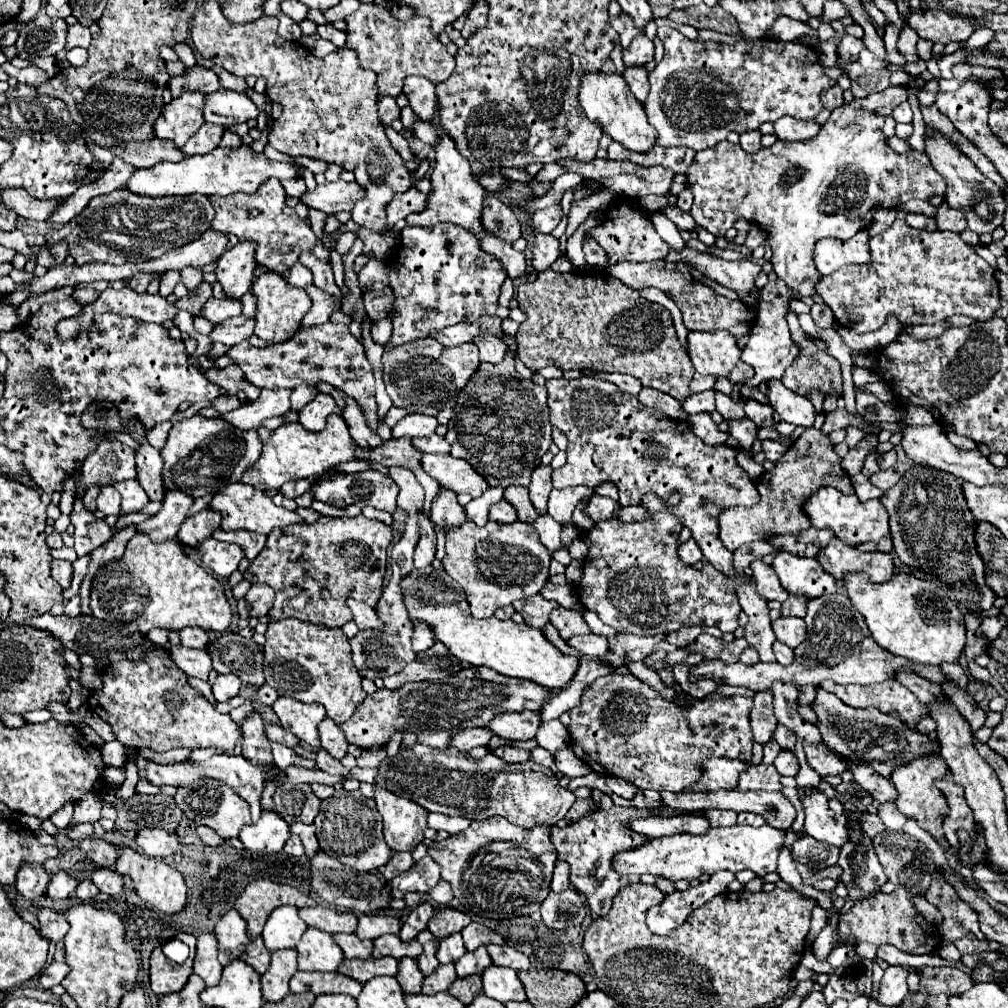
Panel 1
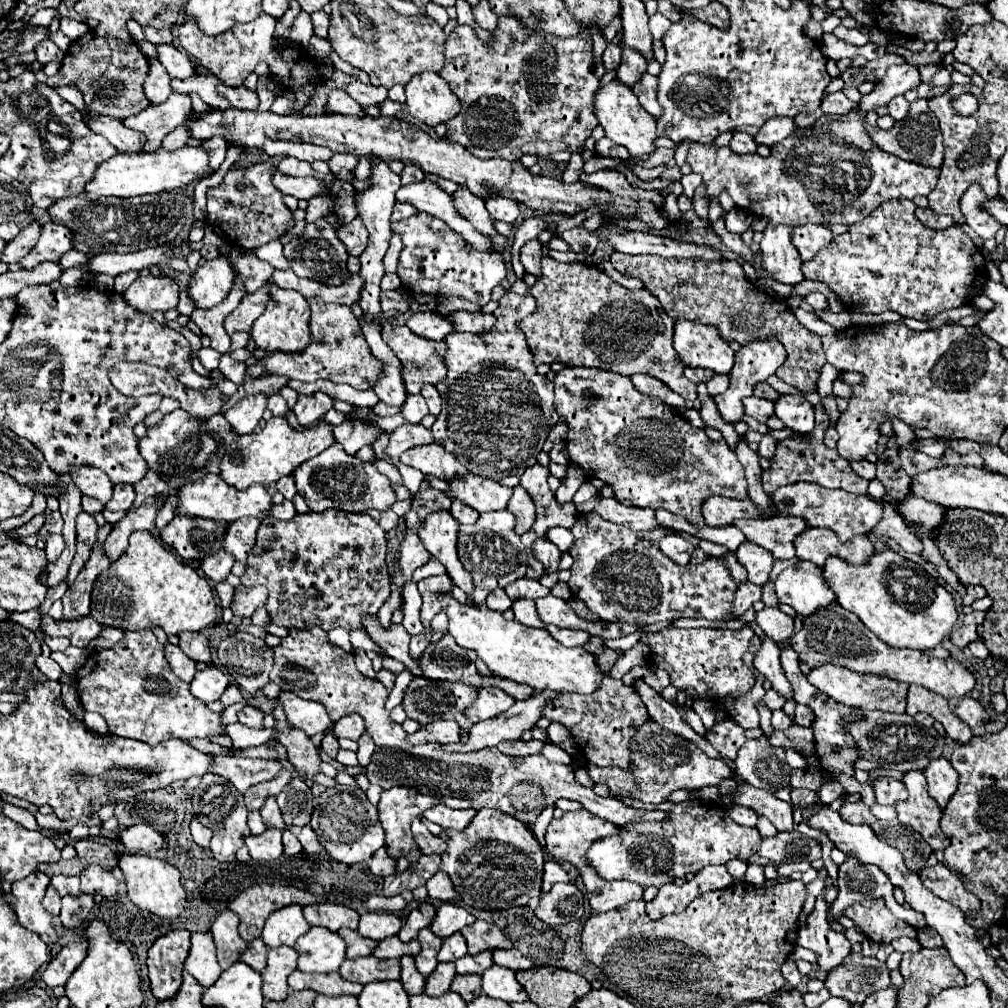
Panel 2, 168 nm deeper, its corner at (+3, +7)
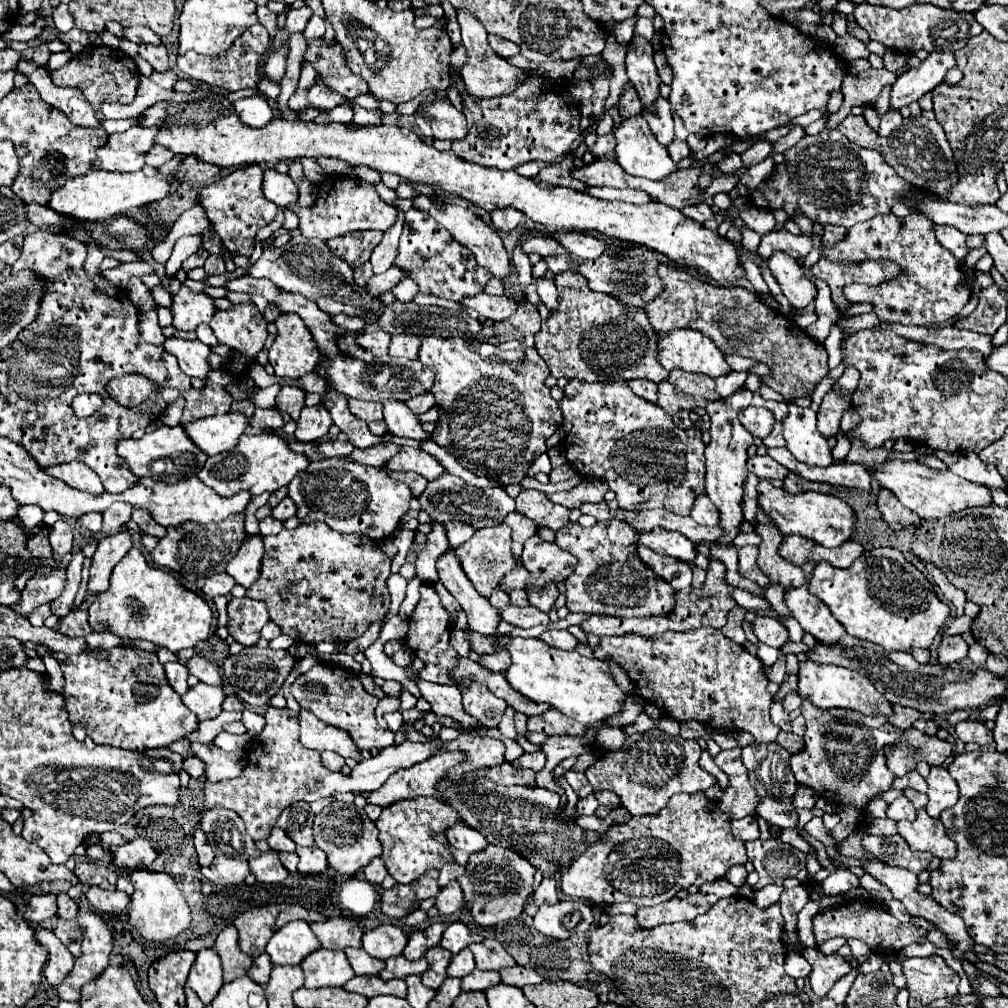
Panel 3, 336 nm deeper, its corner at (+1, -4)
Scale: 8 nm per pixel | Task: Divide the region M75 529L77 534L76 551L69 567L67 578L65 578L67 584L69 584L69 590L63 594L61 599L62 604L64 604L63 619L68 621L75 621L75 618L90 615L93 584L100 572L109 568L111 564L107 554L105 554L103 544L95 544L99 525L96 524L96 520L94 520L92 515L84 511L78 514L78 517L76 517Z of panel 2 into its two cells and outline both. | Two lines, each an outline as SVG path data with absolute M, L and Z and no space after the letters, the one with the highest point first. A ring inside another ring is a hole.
M83 511L76 517L75 529L77 534L76 551L69 567L67 578L65 578L69 585L75 582L76 575L80 573L85 562L88 561L92 547L95 546L99 525L96 524L96 520L94 520L92 515Z
M96 543L88 561L76 575L75 582L69 585L69 590L63 594L61 601L64 604L64 620L75 621L75 618L90 615L93 584L100 572L109 568L110 564L103 544Z

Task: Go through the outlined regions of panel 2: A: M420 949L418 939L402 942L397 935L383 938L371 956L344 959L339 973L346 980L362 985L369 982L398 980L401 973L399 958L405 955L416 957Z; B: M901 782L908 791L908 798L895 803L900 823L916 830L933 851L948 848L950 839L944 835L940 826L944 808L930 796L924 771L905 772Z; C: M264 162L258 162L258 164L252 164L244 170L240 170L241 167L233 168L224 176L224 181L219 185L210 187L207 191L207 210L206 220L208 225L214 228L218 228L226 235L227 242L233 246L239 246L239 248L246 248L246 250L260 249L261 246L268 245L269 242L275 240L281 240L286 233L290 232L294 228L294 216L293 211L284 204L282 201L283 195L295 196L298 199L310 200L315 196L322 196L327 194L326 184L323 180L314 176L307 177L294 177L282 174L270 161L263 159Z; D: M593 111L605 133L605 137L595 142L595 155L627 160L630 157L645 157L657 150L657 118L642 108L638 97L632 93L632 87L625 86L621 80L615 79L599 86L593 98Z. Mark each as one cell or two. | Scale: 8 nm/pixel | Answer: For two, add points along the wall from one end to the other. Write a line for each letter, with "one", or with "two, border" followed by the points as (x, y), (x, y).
A: two, border (372, 955), (381, 958), (398, 959)
B: one
C: two, border (277, 169), (272, 174), (271, 181), (283, 194)
D: two, border (605, 137), (622, 145), (630, 156)

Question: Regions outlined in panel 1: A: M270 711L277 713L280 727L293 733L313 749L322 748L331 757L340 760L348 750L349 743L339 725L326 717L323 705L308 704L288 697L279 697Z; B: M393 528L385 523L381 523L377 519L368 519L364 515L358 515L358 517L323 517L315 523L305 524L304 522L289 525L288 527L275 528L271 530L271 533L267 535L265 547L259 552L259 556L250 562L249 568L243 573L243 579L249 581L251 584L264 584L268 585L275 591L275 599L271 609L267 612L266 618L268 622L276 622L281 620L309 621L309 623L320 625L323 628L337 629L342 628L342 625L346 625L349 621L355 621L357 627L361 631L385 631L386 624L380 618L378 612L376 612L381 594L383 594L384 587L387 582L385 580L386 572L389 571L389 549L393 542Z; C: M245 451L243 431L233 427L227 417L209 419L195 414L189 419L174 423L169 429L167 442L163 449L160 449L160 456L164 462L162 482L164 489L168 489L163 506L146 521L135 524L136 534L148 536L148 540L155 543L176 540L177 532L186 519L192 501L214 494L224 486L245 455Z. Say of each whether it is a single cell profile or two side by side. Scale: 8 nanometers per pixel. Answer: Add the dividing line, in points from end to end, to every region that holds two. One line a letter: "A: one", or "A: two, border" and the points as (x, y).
A: two, border (326, 718), (317, 726), (321, 747)
B: two, border (375, 610), (366, 602), (350, 597), (346, 601), (346, 605), (352, 619)
C: two, border (168, 490), (174, 489), (184, 492), (194, 498)

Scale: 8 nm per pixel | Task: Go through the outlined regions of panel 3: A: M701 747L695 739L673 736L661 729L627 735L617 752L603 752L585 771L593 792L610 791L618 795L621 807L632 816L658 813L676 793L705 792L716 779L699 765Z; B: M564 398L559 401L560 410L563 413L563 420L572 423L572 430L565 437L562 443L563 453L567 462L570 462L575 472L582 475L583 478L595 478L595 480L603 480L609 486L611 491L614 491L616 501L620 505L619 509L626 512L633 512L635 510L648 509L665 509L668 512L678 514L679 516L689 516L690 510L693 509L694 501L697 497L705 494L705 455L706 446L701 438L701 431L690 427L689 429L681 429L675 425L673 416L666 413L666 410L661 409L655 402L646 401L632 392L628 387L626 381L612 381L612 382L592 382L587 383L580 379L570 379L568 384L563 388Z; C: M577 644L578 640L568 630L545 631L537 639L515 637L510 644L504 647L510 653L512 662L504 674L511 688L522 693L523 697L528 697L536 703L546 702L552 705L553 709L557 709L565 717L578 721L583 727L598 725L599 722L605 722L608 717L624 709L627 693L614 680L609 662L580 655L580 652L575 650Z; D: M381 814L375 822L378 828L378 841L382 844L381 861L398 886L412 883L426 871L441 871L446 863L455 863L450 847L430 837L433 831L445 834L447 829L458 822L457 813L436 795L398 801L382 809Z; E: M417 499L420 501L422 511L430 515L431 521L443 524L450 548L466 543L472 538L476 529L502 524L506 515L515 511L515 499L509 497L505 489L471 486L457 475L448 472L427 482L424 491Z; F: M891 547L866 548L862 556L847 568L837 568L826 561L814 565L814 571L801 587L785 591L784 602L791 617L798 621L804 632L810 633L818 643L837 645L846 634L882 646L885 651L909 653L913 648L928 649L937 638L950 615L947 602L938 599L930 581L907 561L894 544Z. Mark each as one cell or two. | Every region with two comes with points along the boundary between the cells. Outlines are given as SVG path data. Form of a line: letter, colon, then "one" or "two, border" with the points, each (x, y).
A: one
B: one
C: two, border (538, 639), (550, 646), (565, 650), (575, 650)
D: one
E: two, border (443, 524), (447, 520), (460, 520), (470, 524), (475, 529)
F: two, border (807, 584), (807, 589), (829, 610), (847, 633)

